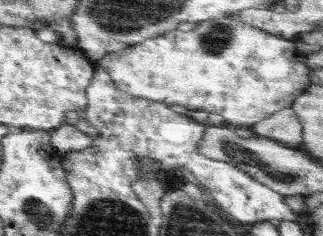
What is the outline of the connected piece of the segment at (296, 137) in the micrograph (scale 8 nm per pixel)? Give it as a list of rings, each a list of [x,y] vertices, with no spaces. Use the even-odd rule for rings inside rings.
[[[291,107],[274,112],[269,117],[251,125],[250,128],[260,136],[274,138],[274,140],[284,142],[288,146],[302,144],[304,138],[303,126]]]

